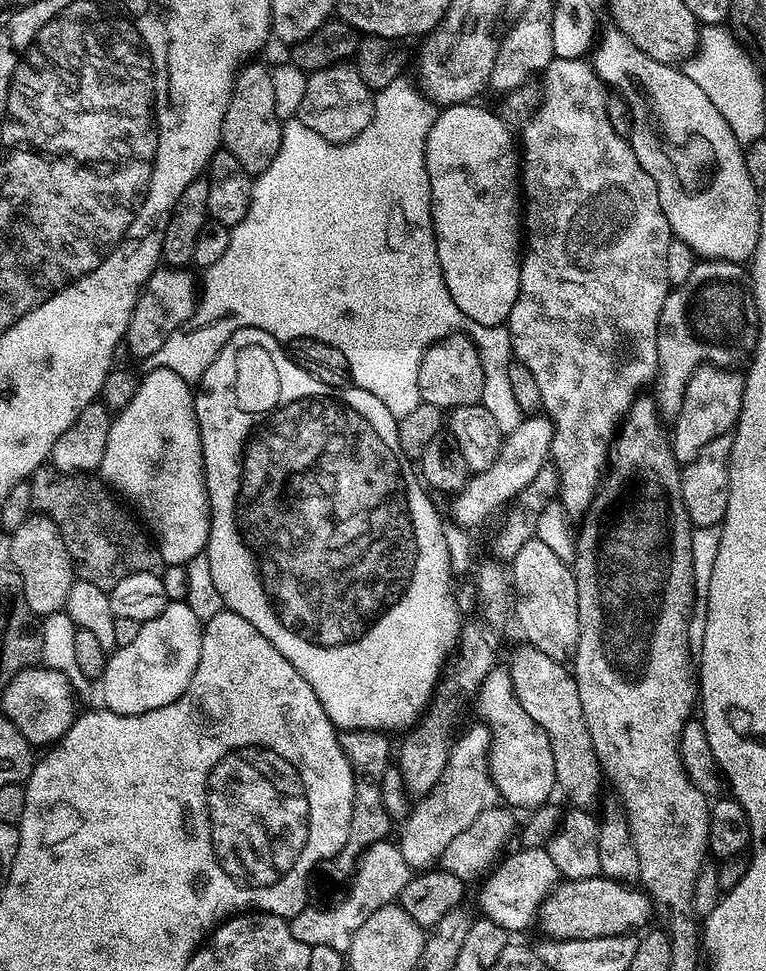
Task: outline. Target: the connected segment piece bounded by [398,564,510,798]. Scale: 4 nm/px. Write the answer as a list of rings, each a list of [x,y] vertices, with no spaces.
[[[484,564],[480,573],[475,574],[474,581],[479,588],[478,615],[484,620],[468,618],[461,623],[460,636],[444,662],[428,707],[421,712],[420,719],[411,725],[407,733],[409,736],[398,744],[398,771],[404,779],[404,787],[416,798],[425,796],[436,785],[438,778],[442,778],[442,770],[446,770],[450,750],[461,727],[460,719],[463,718],[468,703],[471,700],[473,703],[490,670],[498,664],[496,655],[500,652],[500,636],[496,633],[496,624],[502,623],[504,615],[507,612],[509,615],[510,612],[510,576],[505,565],[503,568],[500,564]]]

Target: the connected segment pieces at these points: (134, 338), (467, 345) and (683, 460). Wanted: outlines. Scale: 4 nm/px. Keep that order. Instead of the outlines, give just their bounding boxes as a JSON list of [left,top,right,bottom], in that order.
[[123,266,198,362],[418,331,484,410],[670,364,744,466]]

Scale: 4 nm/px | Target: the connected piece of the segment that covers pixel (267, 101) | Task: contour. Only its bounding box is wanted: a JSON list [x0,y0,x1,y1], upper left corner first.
[220,63,282,174]

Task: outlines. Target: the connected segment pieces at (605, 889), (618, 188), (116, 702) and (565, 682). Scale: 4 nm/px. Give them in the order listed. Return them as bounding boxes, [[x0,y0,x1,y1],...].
[[539,874,654,940],[506,58,674,514],[103,602,202,716],[506,642,602,809]]

